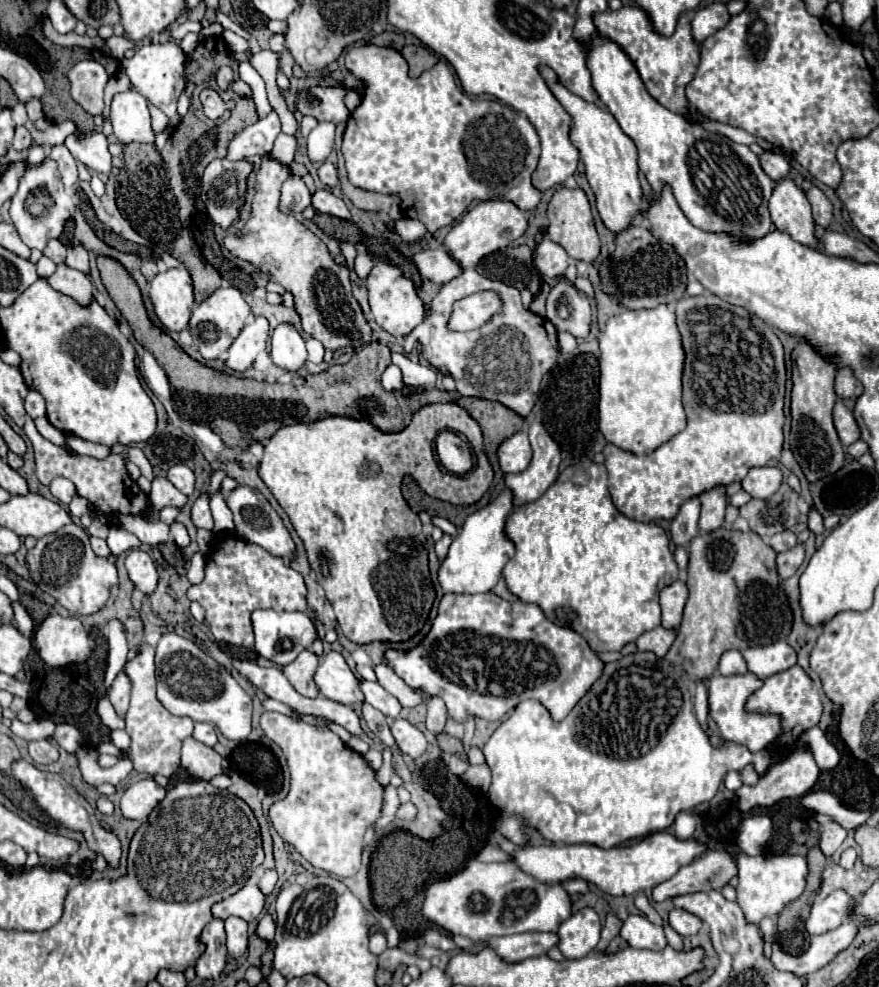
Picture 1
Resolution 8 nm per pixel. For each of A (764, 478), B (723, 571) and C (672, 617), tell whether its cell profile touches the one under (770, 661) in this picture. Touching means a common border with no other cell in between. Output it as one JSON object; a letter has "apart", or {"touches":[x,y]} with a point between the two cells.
{"A":"apart","B":{"touches":[764,644]},"C":"apart"}

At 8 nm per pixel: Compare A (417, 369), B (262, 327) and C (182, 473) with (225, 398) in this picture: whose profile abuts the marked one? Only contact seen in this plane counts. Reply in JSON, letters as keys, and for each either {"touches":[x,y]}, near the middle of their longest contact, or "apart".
{"A":{"touches":[424,388]},"B":{"touches":[235,373]},"C":"apart"}

